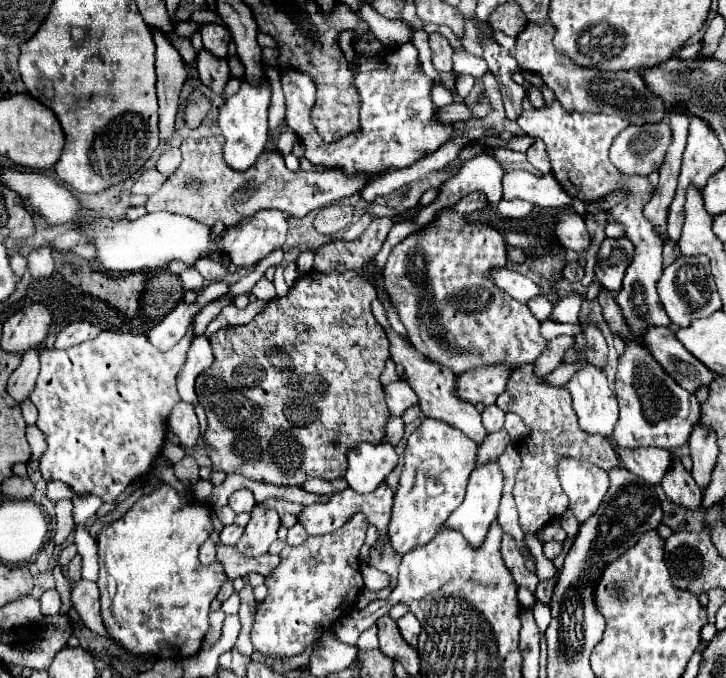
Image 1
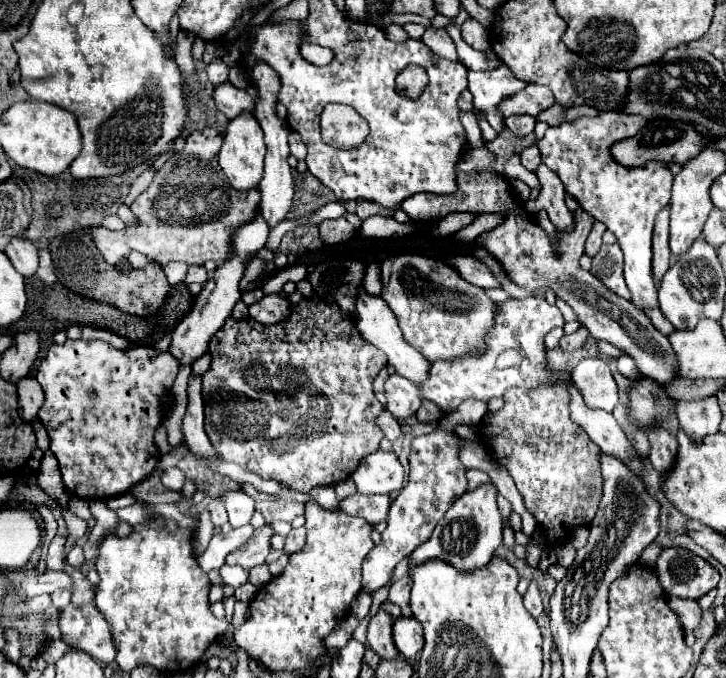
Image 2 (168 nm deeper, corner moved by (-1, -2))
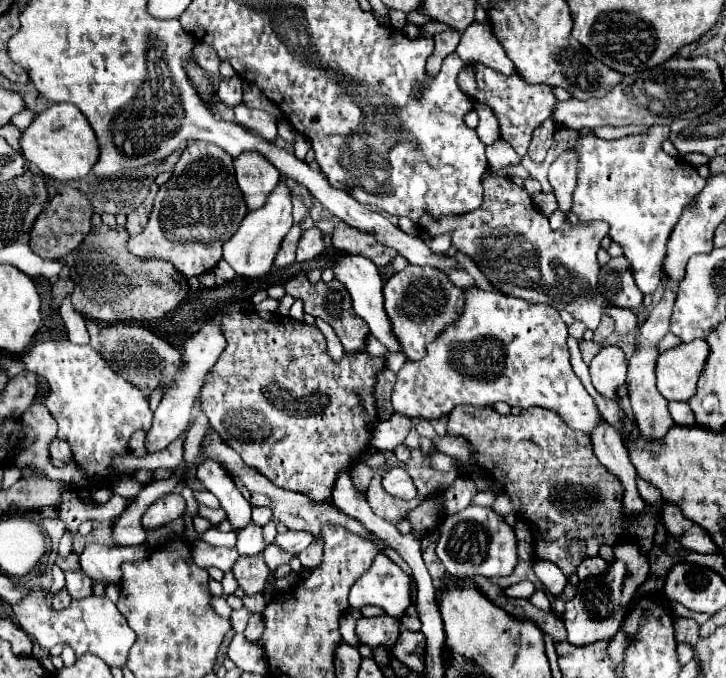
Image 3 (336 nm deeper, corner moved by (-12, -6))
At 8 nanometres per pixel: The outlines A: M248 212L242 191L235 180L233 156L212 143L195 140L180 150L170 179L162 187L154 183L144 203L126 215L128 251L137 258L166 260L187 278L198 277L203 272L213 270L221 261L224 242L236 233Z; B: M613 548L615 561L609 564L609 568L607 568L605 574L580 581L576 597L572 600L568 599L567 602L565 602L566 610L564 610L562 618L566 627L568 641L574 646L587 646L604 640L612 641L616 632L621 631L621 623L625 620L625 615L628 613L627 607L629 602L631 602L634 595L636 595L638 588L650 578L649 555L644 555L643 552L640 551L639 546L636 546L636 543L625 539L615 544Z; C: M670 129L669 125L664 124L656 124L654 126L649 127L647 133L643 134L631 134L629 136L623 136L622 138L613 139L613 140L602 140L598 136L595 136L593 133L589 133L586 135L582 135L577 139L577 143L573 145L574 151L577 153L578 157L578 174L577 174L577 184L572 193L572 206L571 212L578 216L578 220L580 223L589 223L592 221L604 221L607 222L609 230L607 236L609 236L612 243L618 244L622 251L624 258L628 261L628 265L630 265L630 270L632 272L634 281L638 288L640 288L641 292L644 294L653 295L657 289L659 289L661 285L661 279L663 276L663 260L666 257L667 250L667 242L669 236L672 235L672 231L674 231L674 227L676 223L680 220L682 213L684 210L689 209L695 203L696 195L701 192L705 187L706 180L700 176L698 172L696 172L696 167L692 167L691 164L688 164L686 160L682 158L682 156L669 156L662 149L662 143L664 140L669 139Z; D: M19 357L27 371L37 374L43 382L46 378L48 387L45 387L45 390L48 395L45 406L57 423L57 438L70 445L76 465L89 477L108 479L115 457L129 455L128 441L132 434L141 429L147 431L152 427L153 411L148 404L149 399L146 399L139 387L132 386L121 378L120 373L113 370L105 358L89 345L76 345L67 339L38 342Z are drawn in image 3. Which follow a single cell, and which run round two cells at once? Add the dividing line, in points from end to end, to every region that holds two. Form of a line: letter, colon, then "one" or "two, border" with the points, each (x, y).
A: two, border (159, 187), (146, 225), (139, 233), (129, 237)
B: one
C: one
D: one

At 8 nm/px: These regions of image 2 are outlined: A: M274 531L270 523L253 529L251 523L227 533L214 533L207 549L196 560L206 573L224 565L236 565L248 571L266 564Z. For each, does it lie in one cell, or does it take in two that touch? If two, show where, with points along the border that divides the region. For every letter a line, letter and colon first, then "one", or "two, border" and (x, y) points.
A: two, border (254, 529), (248, 539), (225, 558), (226, 563)

